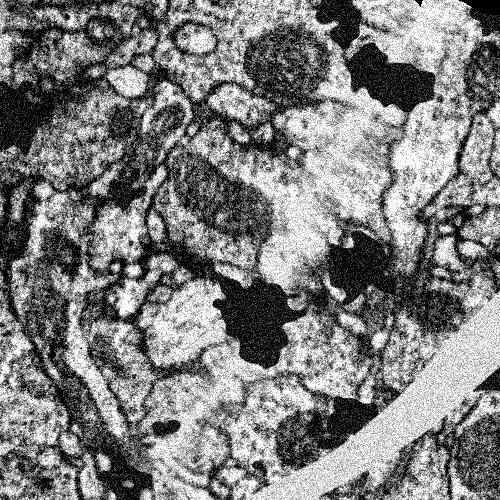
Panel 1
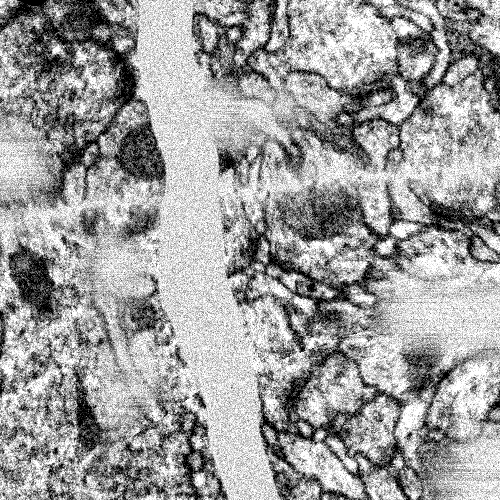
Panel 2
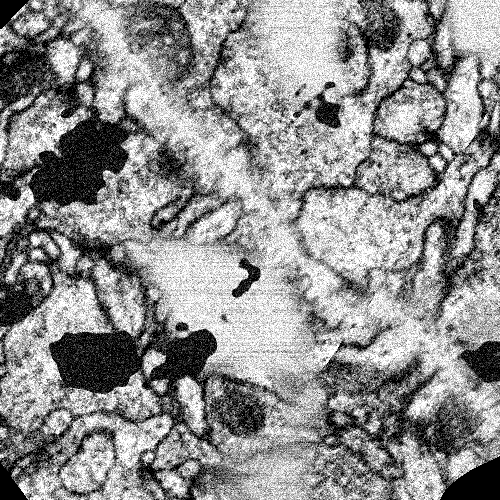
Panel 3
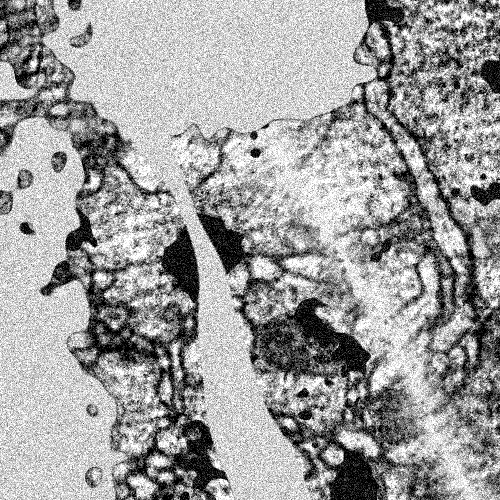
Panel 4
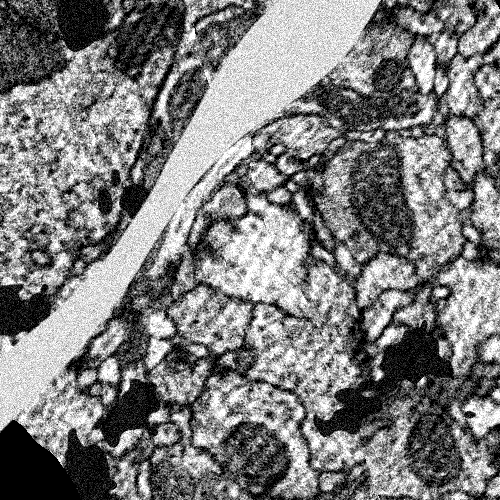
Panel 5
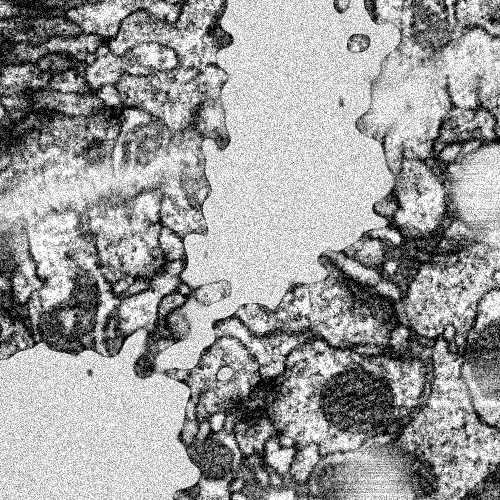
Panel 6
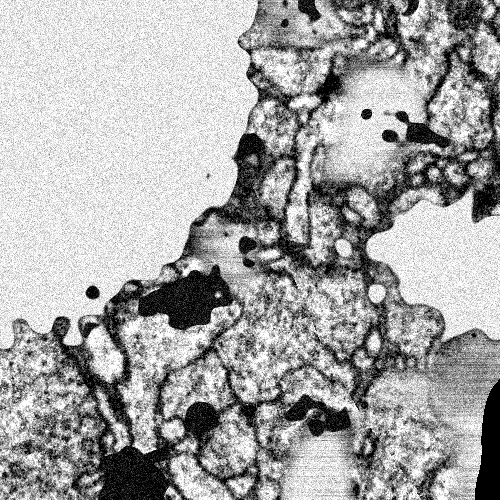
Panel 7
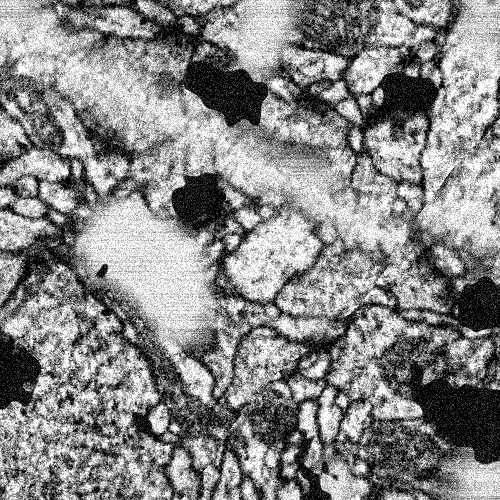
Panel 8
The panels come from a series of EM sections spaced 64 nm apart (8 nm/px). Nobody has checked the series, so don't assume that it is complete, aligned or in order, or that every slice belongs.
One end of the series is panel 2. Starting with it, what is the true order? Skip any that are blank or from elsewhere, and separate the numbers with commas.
2, 4, 3, 7, 5, 1, 6, 8

